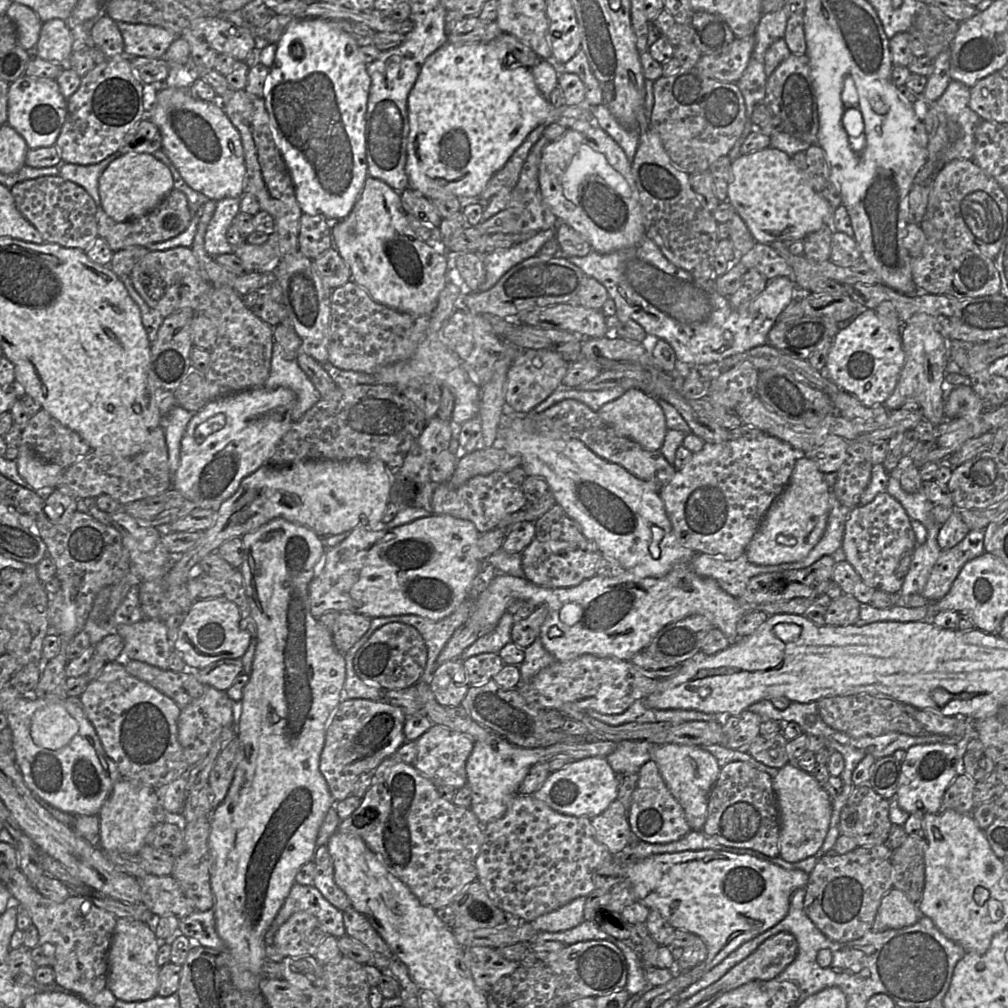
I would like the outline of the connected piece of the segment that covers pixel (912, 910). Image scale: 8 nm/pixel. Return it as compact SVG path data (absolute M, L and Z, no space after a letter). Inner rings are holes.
M891 888L881 899L880 906L876 913L872 930L881 932L888 929L899 929L911 926L923 915L918 909L917 903L912 902L908 896L896 888Z

